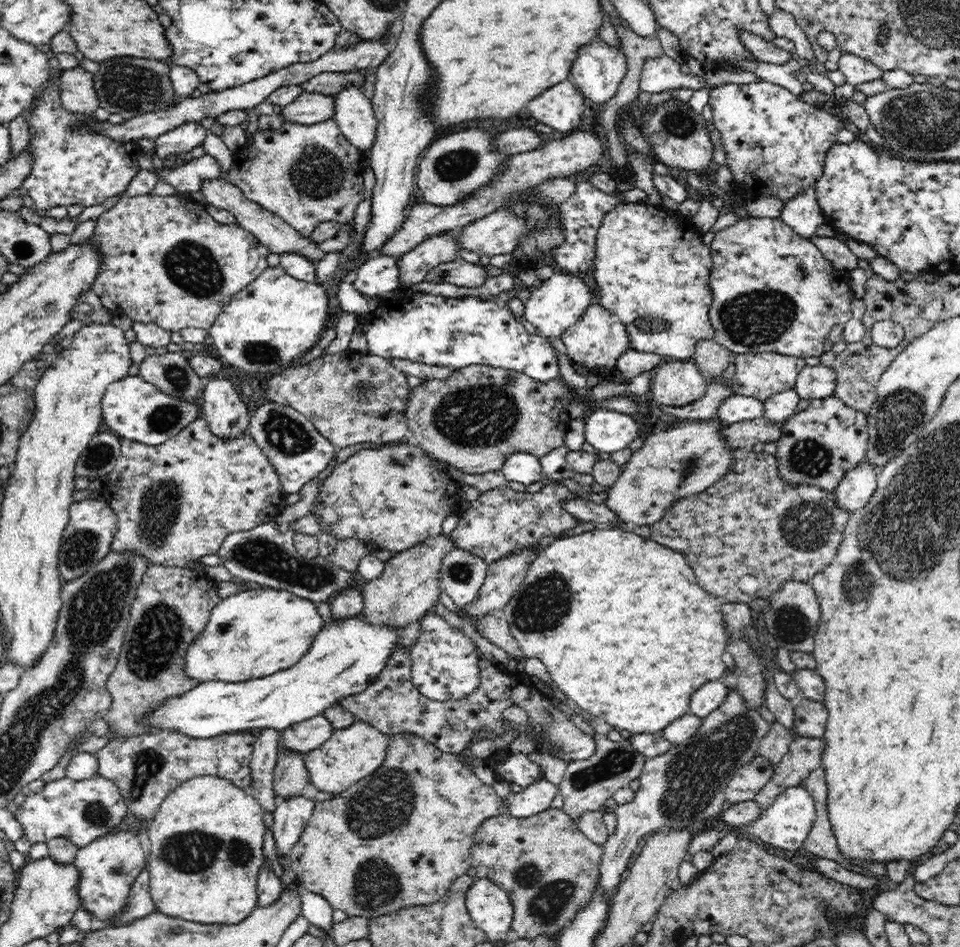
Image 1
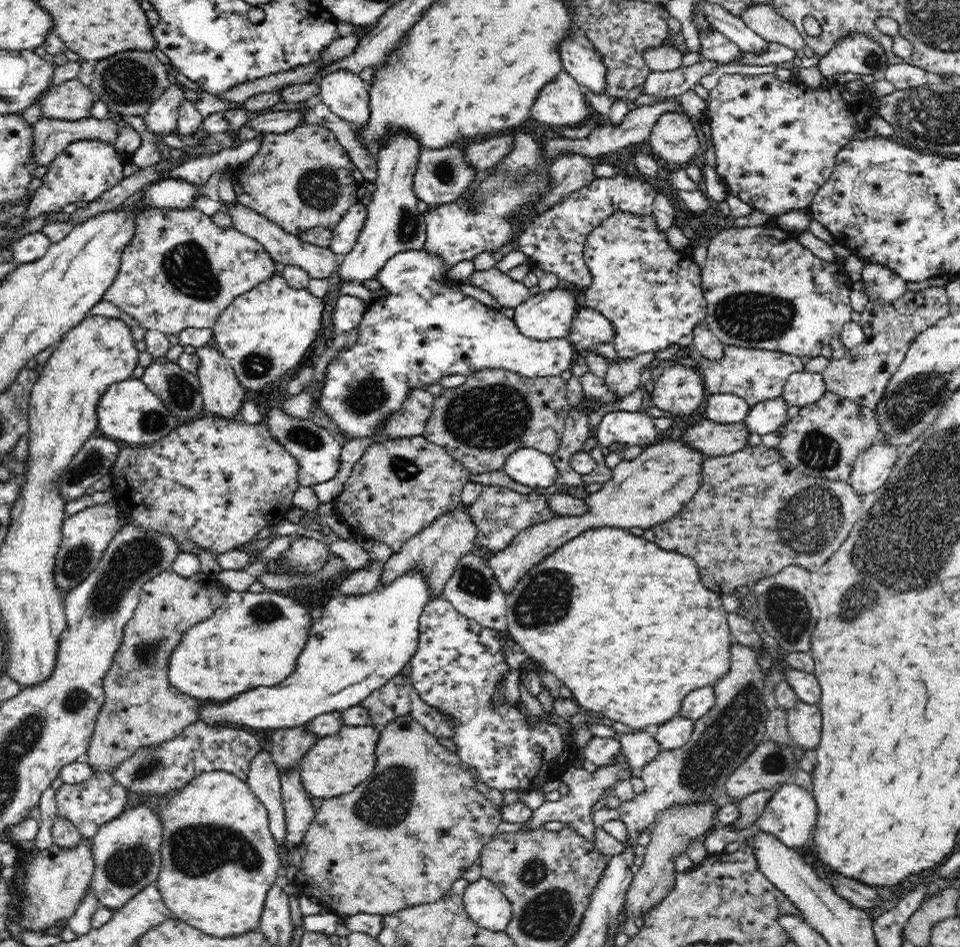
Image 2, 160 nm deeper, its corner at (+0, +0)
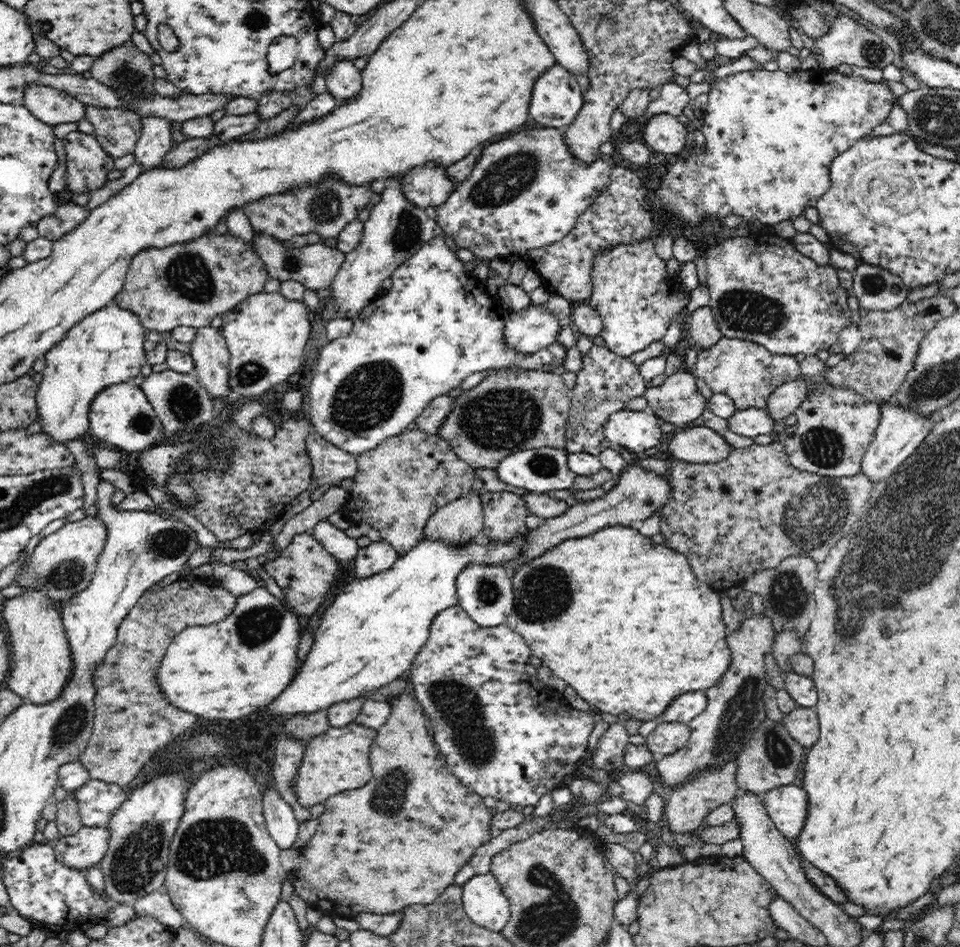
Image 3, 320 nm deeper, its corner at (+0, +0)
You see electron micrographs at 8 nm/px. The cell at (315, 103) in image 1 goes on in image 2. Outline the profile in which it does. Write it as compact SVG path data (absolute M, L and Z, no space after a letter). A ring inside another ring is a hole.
M308 105L301 111L272 111L267 110L260 112L254 118L247 118L244 126L254 128L260 133L274 132L284 133L303 124L303 112L308 108Z

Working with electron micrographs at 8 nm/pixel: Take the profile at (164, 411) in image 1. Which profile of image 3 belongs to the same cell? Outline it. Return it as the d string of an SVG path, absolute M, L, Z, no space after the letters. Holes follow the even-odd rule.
M127 381L108 386L94 397L89 429L96 438L120 448L126 455L129 452L140 452L140 450L152 448L162 436L163 424L160 423L159 416L156 415L152 404L148 402L142 388Z

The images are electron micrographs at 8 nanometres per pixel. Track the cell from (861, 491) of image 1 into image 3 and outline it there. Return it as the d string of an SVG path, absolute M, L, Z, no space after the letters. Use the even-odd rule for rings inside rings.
M890 402L880 403L878 406L881 411L879 425L876 427L873 441L860 462L861 473L873 484L886 480L888 476L899 470L906 458L921 446L922 440L926 438L926 434L932 430L932 426L940 416L936 413L931 417L920 417L921 414L914 414L913 410L901 409L901 406L893 406Z

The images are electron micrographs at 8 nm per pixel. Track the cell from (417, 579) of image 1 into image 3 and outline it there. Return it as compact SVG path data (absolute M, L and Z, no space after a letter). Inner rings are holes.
M470 491L436 510L424 526L423 540L448 541L448 545L468 545L481 536L483 508L480 492Z

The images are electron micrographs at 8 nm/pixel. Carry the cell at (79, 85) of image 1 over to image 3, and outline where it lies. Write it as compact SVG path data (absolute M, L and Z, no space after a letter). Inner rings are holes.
M28 85L23 105L40 121L49 125L79 122L86 105L70 93L46 85Z

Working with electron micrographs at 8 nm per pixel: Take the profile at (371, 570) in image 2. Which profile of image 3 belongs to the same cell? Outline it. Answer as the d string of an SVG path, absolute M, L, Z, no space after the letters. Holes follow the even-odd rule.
M372 541L370 545L360 547L354 558L355 576L363 579L388 570L398 555L392 545L384 541Z

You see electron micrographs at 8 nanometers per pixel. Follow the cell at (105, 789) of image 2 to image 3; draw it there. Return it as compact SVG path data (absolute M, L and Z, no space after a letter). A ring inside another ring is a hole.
M92 778L70 793L76 797L83 826L88 828L107 827L116 809L127 800L122 786Z

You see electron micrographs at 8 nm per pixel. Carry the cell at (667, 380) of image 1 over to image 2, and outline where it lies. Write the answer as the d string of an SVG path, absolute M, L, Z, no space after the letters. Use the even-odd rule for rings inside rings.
M670 365L657 370L652 402L658 409L676 415L690 416L706 401L703 376L698 370Z

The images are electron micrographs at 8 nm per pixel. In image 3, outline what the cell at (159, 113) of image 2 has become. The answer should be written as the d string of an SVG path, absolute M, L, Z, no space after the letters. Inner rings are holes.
M157 116L142 117L142 134L134 150L135 163L146 170L158 167L175 143L170 132L171 120Z

